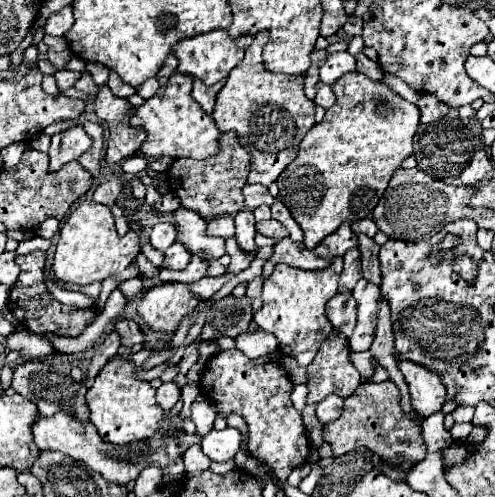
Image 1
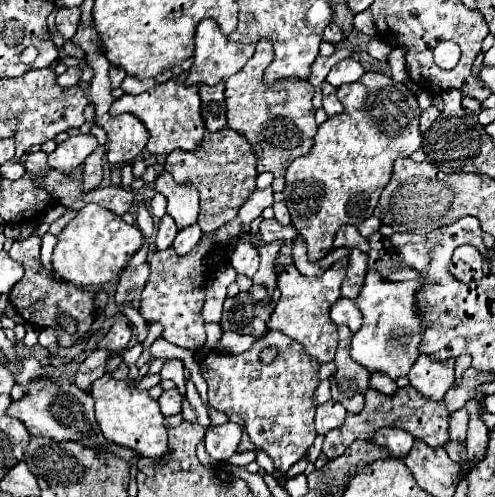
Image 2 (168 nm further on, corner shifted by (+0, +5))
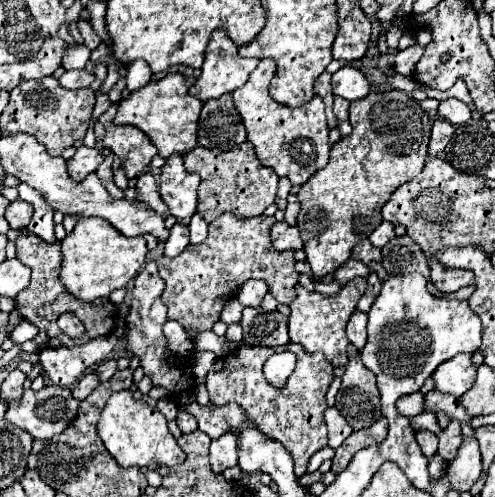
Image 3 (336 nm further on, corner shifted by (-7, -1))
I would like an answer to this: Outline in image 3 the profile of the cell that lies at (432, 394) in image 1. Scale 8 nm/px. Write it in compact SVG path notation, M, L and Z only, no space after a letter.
M458 354L452 360L446 360L432 374L434 390L444 394L462 396L472 388L476 380L476 366L470 362L470 354Z

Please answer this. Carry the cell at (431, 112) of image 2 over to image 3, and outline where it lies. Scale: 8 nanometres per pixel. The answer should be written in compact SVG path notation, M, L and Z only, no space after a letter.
M438 118L434 124L432 124L432 136L428 145L428 154L434 156L446 148L446 144L450 142L450 136L452 136L454 128L448 120L444 118Z

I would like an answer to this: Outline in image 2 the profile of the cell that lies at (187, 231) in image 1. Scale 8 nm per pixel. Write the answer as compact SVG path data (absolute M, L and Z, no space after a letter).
M161 172L155 190L167 198L167 214L179 228L193 226L199 214L199 194L191 184L179 184L169 172Z

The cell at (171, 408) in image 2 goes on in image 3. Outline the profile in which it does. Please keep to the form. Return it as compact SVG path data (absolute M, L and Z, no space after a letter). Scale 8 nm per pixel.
M178 410L176 424L178 424L178 428L180 428L184 434L186 434L186 432L192 432L192 430L196 430L196 428L198 428L196 418L194 418L194 416L190 416L186 410Z

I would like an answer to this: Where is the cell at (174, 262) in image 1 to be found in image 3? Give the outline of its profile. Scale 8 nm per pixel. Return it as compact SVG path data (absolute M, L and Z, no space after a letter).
M196 212L194 216L192 216L192 222L190 222L190 244L202 244L204 240L206 240L206 236L208 236L208 224L204 222L204 218Z

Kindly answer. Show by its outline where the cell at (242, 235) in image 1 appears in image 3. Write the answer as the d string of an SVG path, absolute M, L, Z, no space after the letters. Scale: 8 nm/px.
M254 278L254 280L246 280L244 284L242 284L242 288L240 288L240 292L238 292L238 300L240 300L240 304L242 306L260 306L260 302L262 302L262 296L266 294L266 284L264 284L264 280L258 280L258 278Z

